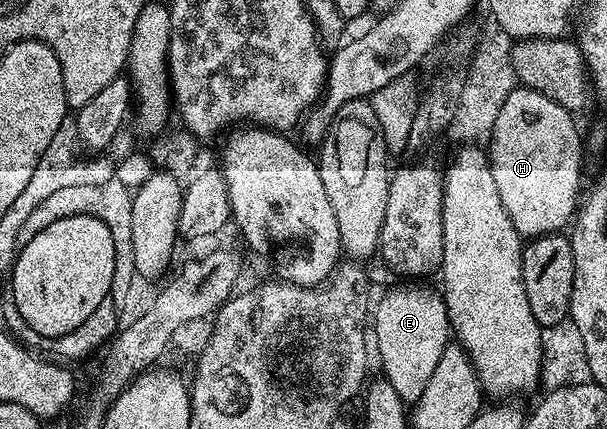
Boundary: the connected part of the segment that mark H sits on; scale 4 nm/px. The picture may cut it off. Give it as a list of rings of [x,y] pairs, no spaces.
[[[520,85],[516,88],[507,100],[501,112],[497,115],[497,122],[493,126],[492,138],[489,143],[489,157],[491,159],[491,171],[493,172],[493,180],[497,184],[497,193],[501,195],[501,204],[505,204],[505,212],[509,212],[509,220],[513,220],[513,228],[524,239],[530,240],[539,238],[543,234],[557,234],[564,229],[563,225],[570,223],[577,213],[577,203],[581,198],[581,190],[579,194],[579,169],[583,166],[583,150],[585,151],[585,142],[579,138],[579,130],[575,127],[572,111],[561,108],[561,104],[557,104],[553,100],[549,100],[549,96],[541,96],[541,92],[531,90],[529,87]]]

